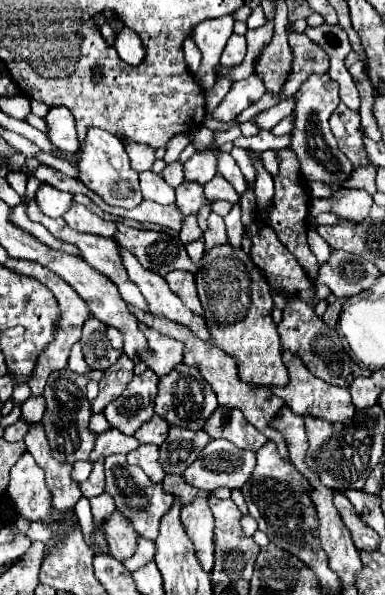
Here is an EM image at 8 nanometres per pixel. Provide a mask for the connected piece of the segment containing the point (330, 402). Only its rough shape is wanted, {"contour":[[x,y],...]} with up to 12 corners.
{"contour":[[283,352],[287,386],[271,392],[299,414],[327,422],[353,418],[349,390],[313,376]]}

